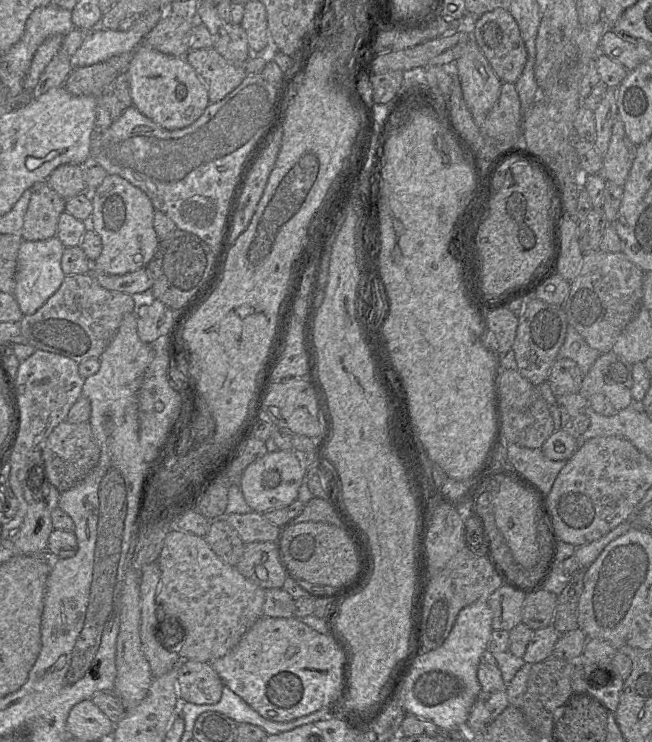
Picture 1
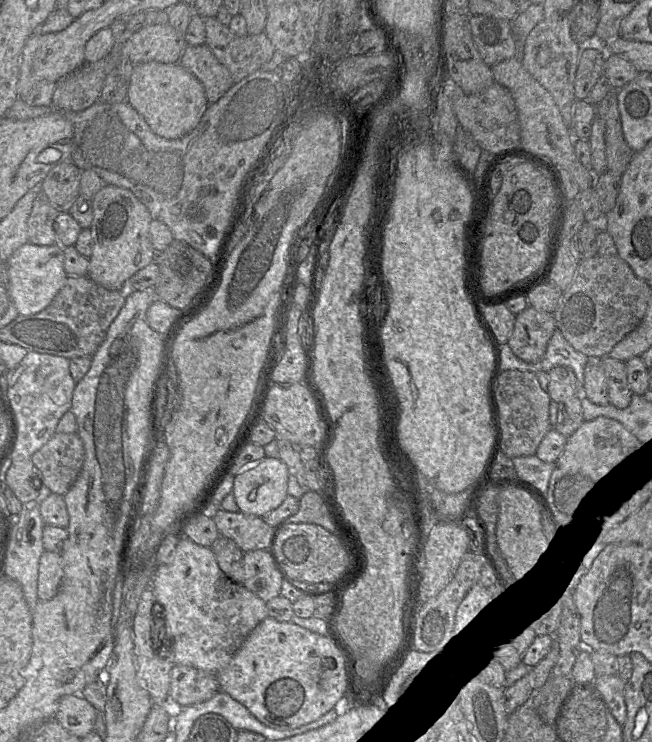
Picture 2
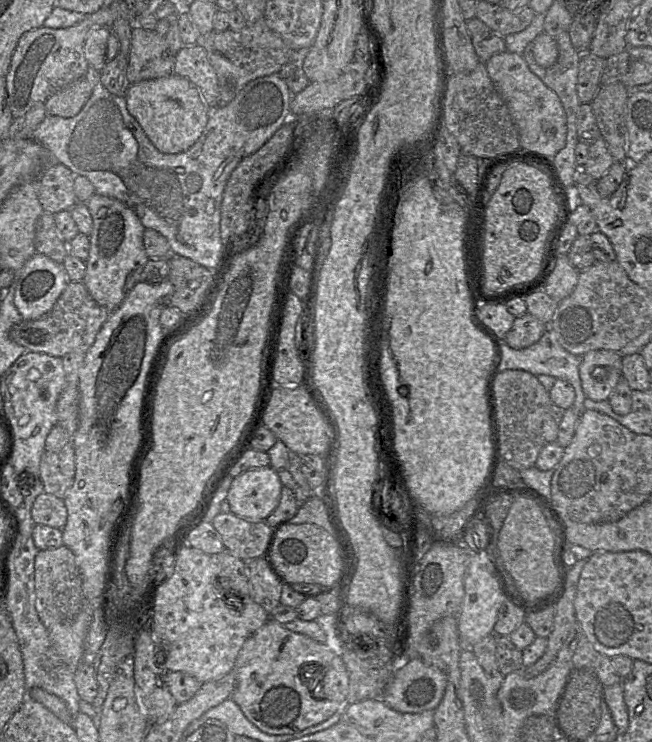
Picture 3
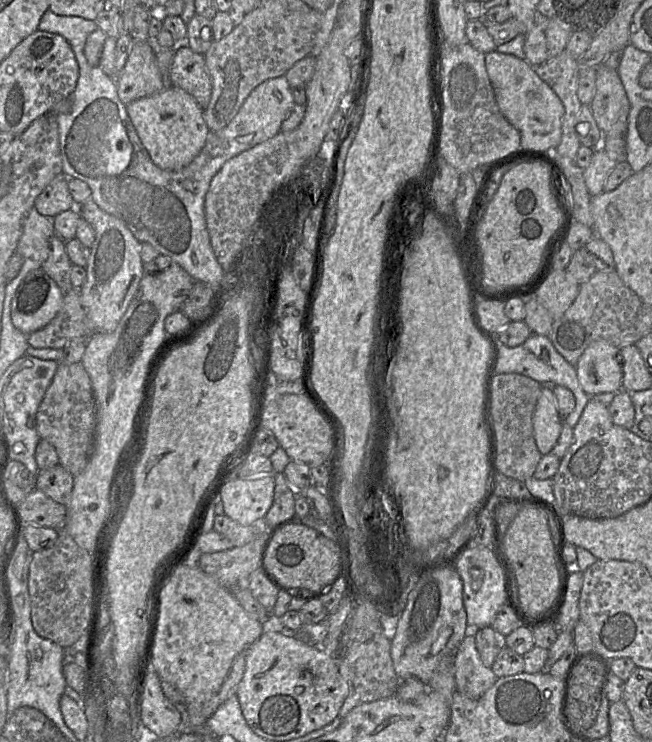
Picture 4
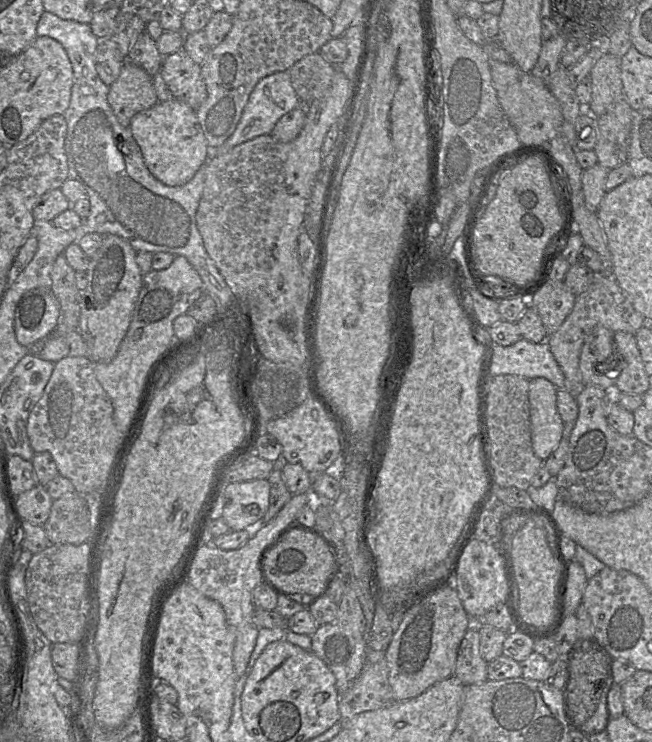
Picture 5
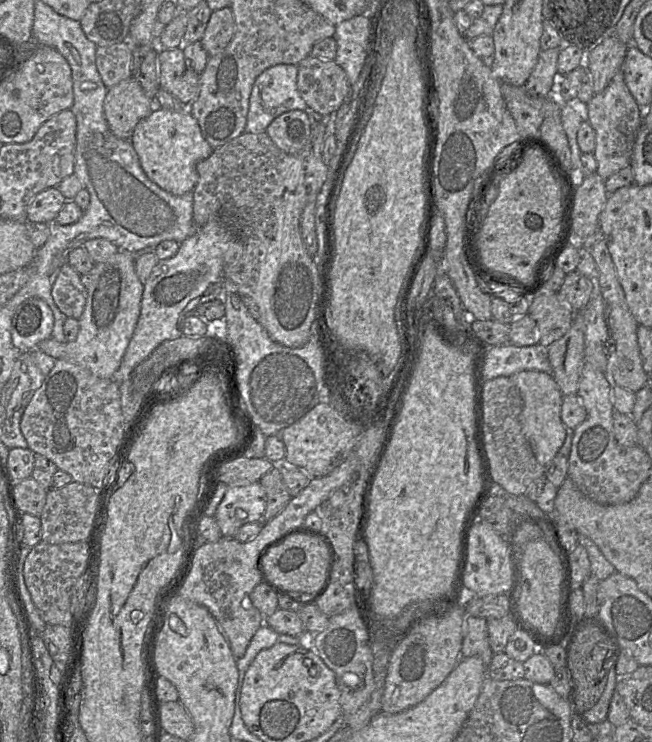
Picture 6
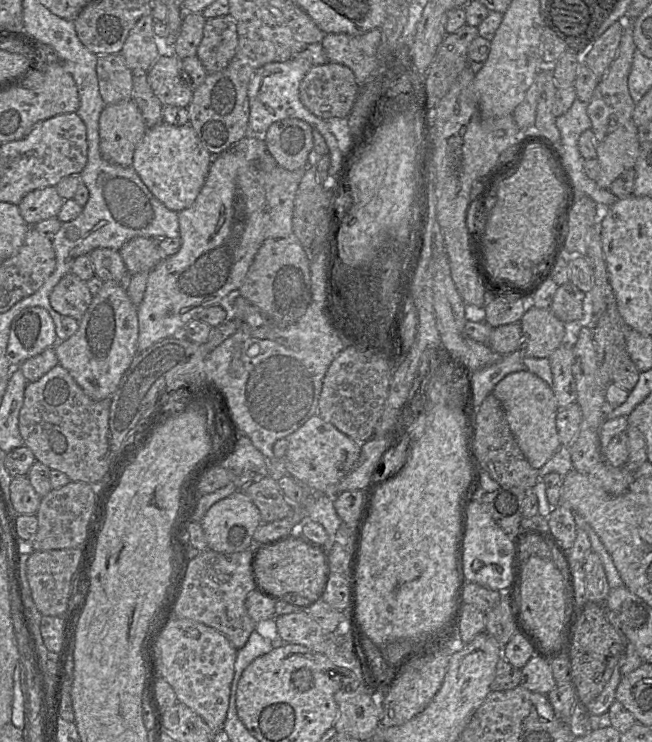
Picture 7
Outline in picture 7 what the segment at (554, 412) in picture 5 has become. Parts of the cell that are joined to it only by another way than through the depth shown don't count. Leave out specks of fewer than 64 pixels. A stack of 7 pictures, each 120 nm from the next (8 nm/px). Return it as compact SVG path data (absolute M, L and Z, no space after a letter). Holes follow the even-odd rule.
M519 370L500 380L492 394L499 400L525 458L533 468L540 469L561 446L556 428L558 405L552 388L536 374Z

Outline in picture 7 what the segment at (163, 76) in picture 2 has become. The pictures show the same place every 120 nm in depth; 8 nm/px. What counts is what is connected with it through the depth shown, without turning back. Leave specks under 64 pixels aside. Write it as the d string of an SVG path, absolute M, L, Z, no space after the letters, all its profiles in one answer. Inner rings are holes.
M165 122L146 130L142 139L135 147L132 167L149 191L169 210L180 212L190 207L199 194L207 177L213 155L203 146L192 126L173 126Z

